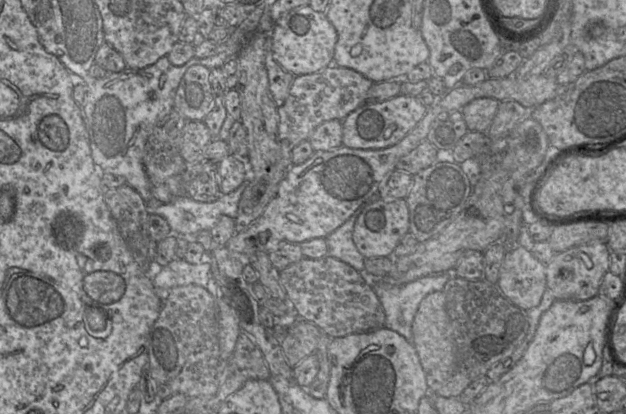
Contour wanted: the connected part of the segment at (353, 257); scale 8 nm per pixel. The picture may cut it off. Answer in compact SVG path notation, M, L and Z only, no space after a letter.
M363 207L358 208L343 225L326 237L327 255L347 263L358 272L364 272L366 258L358 251L354 243L353 230L363 209Z

